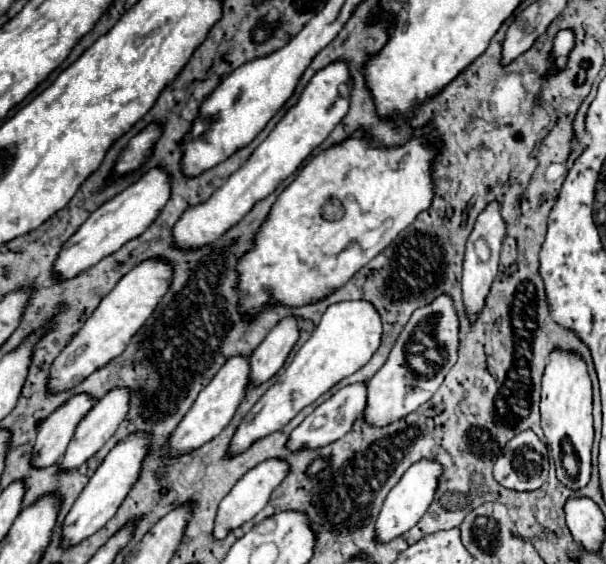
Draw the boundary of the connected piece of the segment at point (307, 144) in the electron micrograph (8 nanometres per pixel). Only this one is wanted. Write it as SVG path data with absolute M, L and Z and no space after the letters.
M338 59L316 71L316 75L300 93L296 105L286 111L286 115L276 123L266 141L256 147L250 159L234 175L230 175L230 179L206 203L192 207L186 211L186 215L182 215L174 227L174 239L178 239L182 247L202 247L202 243L214 243L214 239L238 223L238 219L242 219L254 203L268 197L284 179L288 179L302 165L302 161L332 133L332 129L348 113L350 93L352 77L348 61Z

